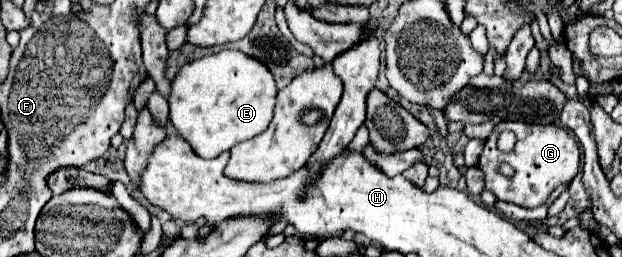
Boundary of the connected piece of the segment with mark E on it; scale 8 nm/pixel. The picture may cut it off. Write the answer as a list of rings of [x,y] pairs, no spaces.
[[[221,50],[185,64],[171,82],[169,120],[201,158],[215,158],[267,130],[275,110],[275,78],[265,64],[239,50]]]

